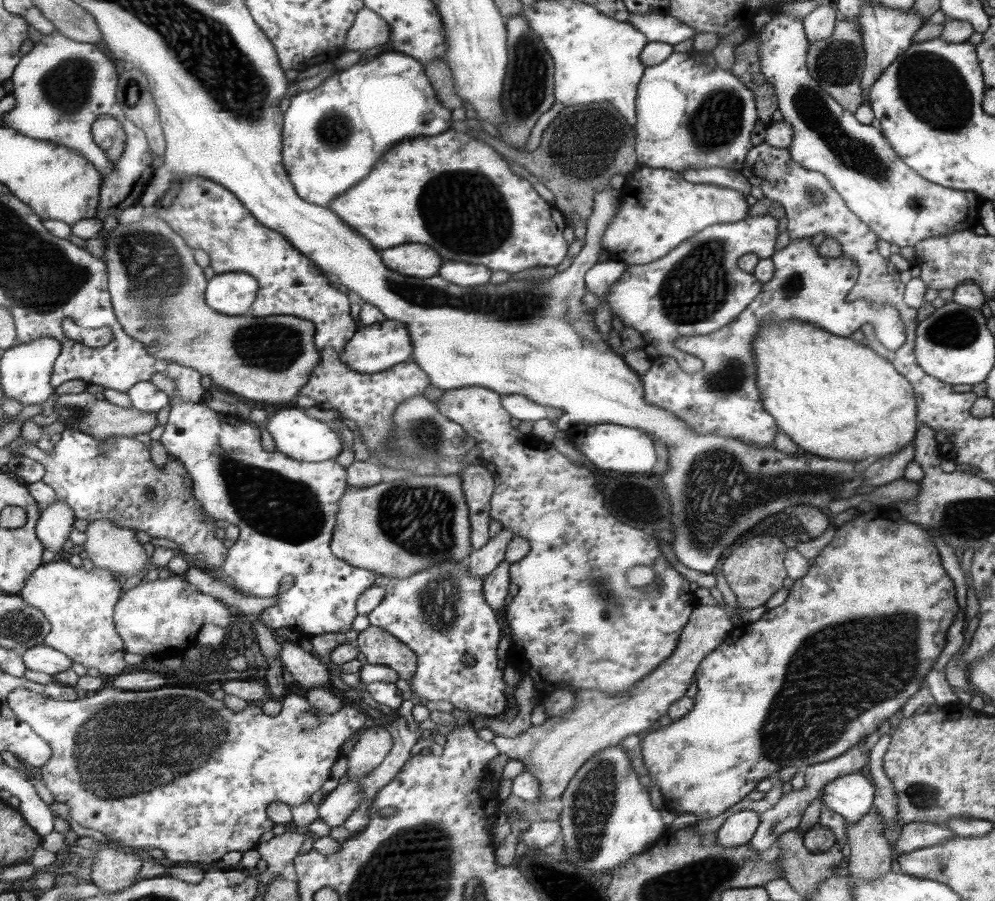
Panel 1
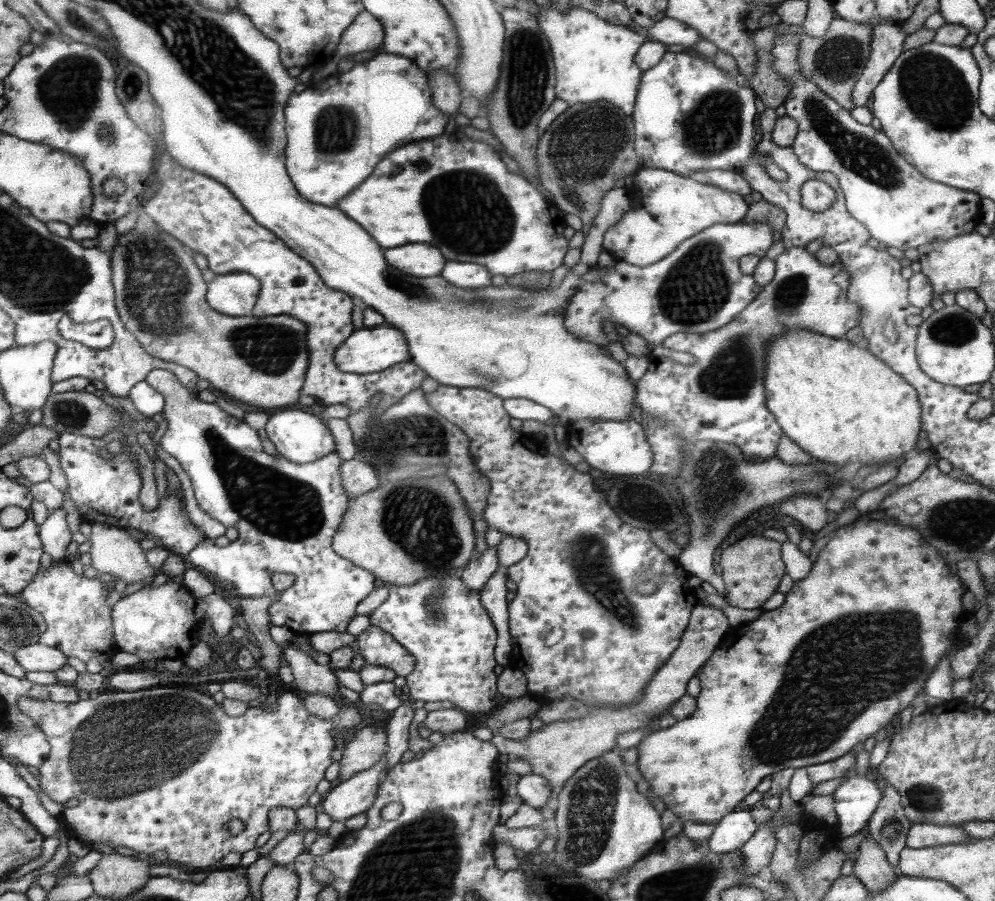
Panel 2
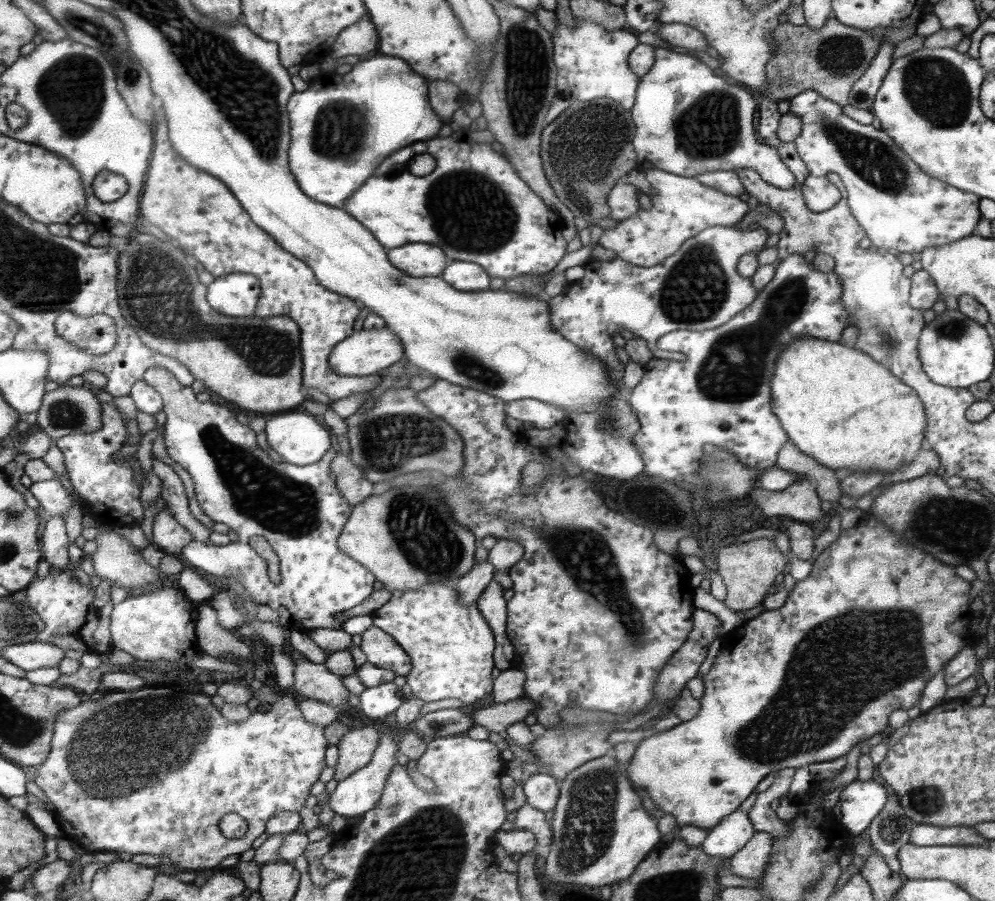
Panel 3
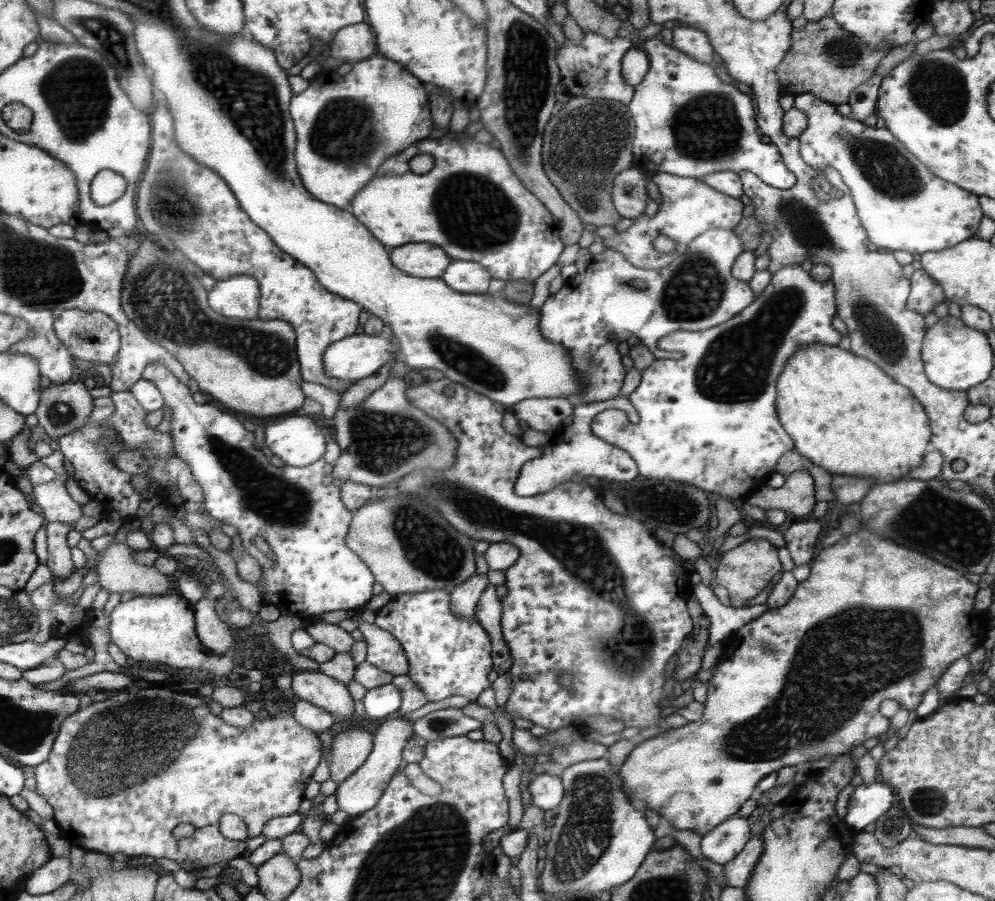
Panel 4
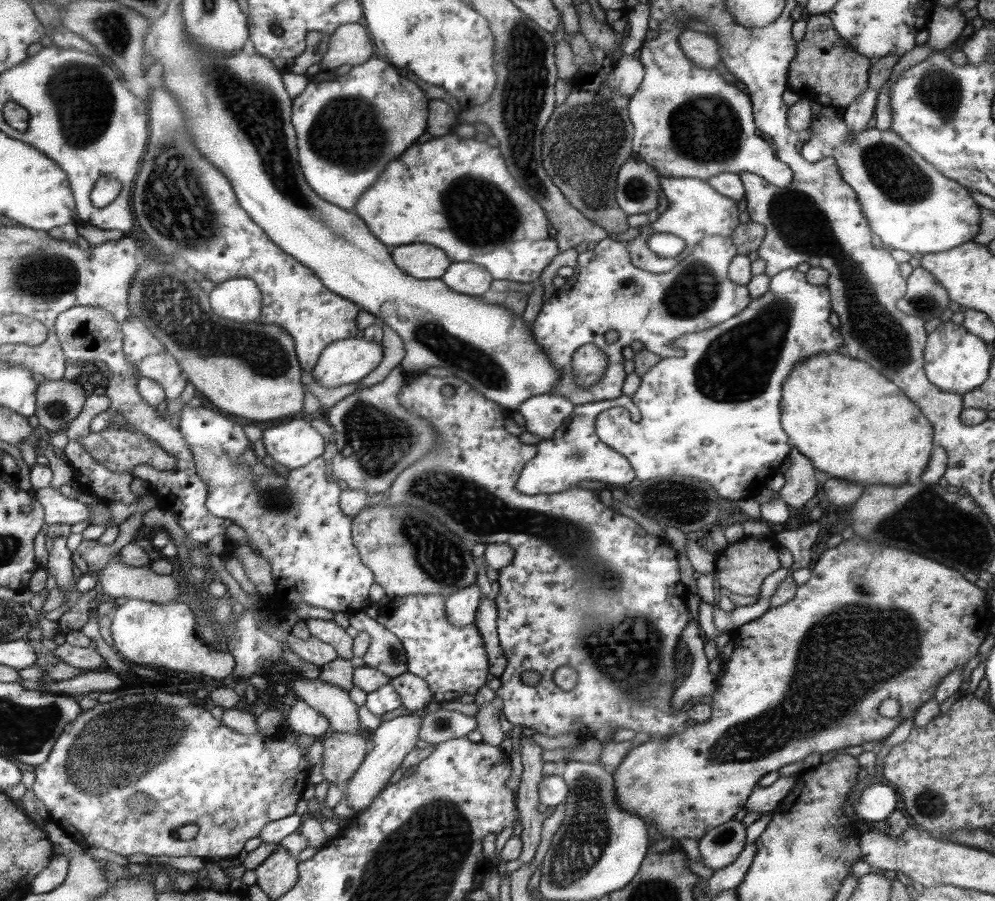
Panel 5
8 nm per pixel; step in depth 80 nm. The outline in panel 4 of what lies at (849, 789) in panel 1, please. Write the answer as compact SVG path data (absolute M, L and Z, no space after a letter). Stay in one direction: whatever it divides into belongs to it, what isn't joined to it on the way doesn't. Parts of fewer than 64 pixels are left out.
M873 782L855 786L848 798L847 812L843 820L857 834L863 831L867 824L874 823L891 808L892 790L883 783Z

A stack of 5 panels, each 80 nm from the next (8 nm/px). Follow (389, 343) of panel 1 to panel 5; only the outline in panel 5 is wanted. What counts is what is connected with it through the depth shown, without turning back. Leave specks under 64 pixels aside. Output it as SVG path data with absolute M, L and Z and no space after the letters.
M347 338L329 343L311 369L313 380L323 388L357 383L382 360L382 345L364 338Z

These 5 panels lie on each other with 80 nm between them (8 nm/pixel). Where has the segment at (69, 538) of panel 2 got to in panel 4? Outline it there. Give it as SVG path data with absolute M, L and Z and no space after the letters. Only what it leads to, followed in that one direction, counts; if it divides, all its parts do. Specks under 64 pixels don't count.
M51 522L45 525L47 528L47 552L48 568L52 577L59 582L68 580L76 570L71 558L71 548L67 546L67 536L71 532L71 526L65 522Z

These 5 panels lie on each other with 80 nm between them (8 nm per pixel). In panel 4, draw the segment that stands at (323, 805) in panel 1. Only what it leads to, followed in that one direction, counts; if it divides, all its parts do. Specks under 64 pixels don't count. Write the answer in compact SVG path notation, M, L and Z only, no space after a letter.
M401 716L387 719L378 726L373 733L372 748L363 764L336 787L334 795L339 810L352 818L375 806L391 777L397 773L397 768L401 764L401 750L411 740L412 734L414 734L412 724Z

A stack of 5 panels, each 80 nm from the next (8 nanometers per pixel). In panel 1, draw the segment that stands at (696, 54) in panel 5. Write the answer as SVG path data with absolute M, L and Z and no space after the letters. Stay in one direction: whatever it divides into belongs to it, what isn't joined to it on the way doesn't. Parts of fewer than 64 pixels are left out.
M629 14L627 23L642 32L649 42L679 44L683 40L693 39L695 30L674 17L666 15L635 15Z

